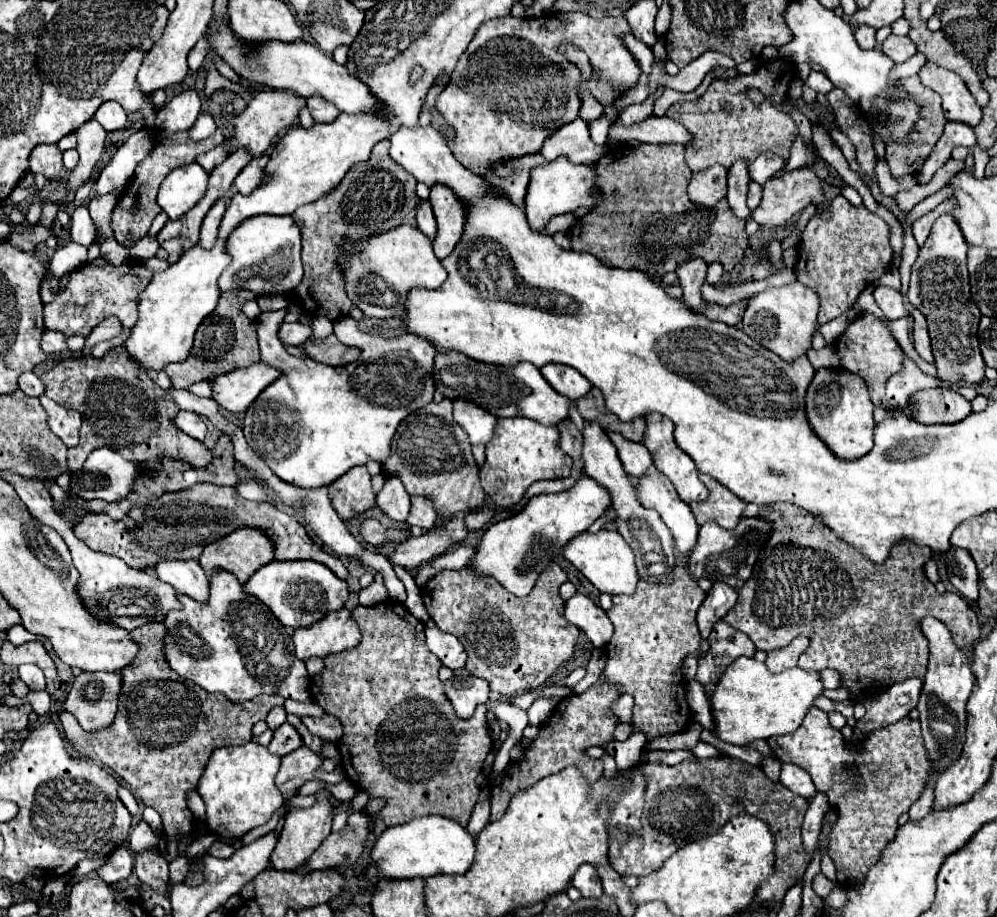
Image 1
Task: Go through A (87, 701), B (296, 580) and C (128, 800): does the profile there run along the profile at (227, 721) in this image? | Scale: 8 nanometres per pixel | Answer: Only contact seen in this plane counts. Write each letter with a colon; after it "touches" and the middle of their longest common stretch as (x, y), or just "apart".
A: touches (113, 718)
B: apart
C: touches (132, 791)

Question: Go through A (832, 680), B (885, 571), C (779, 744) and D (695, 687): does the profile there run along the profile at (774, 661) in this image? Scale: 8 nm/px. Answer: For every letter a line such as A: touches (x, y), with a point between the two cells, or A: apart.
A: apart
B: touches (790, 642)
C: apart
D: apart

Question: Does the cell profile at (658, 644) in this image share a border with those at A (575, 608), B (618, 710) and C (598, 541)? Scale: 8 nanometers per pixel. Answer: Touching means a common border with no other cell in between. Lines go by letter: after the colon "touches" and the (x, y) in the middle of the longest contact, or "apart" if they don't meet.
A: touches (613, 629)
B: touches (632, 705)
C: touches (626, 593)

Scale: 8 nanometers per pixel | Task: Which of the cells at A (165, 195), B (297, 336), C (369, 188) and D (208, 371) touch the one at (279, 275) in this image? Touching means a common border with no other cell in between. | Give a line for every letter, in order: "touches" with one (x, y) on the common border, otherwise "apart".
A: apart
B: apart
C: touches (301, 253)
D: touches (240, 288)

